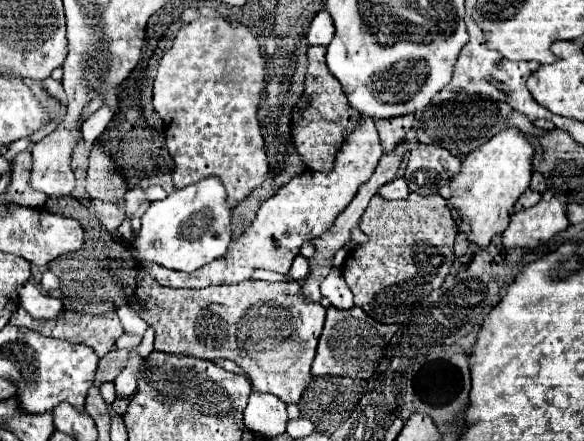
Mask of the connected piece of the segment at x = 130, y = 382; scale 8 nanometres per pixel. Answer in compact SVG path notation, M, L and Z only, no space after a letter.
M131 355L129 365L119 373L115 379L115 397L117 399L131 399L137 389L137 369L141 367L141 357Z

